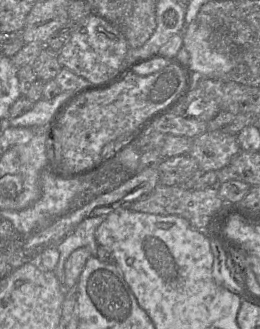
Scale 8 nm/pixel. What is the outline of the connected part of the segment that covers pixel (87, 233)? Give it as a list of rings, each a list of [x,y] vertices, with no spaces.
[[[95,216],[83,220],[77,227],[58,243],[59,260],[53,271],[63,286],[65,279],[65,262],[73,251],[81,247],[94,247],[95,255],[95,231],[104,221],[106,216]]]

